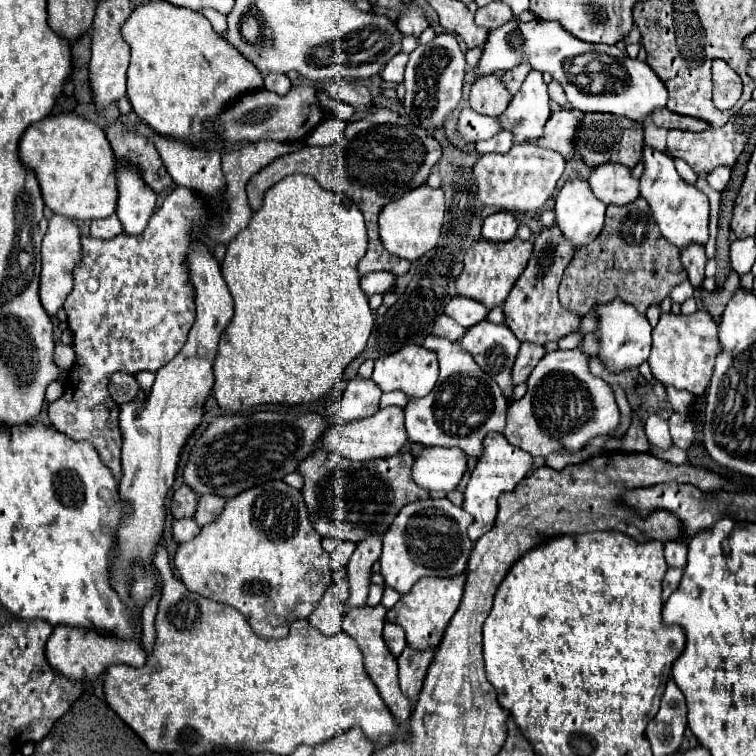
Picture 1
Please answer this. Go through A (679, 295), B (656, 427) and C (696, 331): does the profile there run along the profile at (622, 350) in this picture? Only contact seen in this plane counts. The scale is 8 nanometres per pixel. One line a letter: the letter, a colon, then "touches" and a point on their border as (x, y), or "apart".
A: apart
B: apart
C: touches (650, 344)

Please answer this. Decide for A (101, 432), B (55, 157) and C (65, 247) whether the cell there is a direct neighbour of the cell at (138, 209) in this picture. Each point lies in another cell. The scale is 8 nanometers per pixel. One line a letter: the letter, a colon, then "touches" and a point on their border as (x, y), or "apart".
A: touches (143, 229)
B: touches (116, 187)
C: apart

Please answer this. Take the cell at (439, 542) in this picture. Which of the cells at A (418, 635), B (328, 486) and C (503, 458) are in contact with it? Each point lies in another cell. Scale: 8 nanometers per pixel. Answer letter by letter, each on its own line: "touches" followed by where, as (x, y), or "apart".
A: touches (433, 576)
B: touches (399, 511)
C: touches (470, 524)

